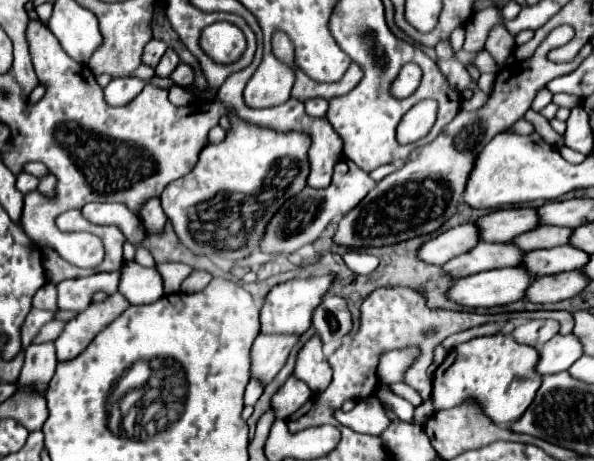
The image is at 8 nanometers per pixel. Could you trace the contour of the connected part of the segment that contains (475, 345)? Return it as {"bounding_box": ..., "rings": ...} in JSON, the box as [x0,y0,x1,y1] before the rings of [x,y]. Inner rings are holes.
{"bounding_box":[434,334,542,426],"rings":[[[504,334],[480,336],[458,344],[448,352],[446,360],[434,372],[434,410],[448,410],[474,400],[494,424],[510,426],[526,412],[540,388],[542,376],[534,374],[534,362],[538,362],[538,350],[518,344],[514,338]]]}

